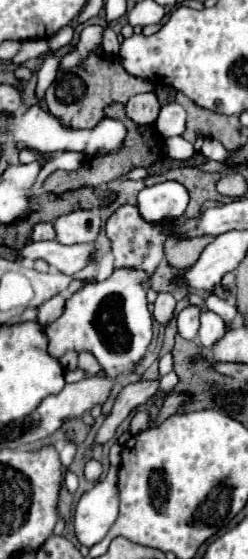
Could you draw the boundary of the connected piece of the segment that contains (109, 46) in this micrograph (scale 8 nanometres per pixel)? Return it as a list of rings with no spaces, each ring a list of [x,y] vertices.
[[[106,29],[106,33],[104,33],[104,53],[118,55],[118,49],[120,49],[120,43],[118,43],[116,33],[112,29]]]

